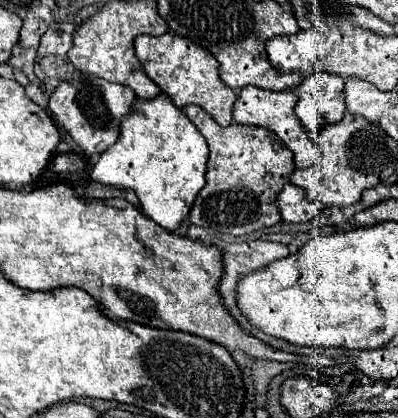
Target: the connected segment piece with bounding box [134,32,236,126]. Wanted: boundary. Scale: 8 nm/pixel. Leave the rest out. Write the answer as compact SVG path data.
M166 32L164 36L138 36L134 40L136 58L142 64L142 70L148 78L178 106L184 108L188 104L196 104L204 108L220 126L232 124L232 106L236 102L236 94L222 84L218 76L218 62L206 50L194 44L188 38Z

